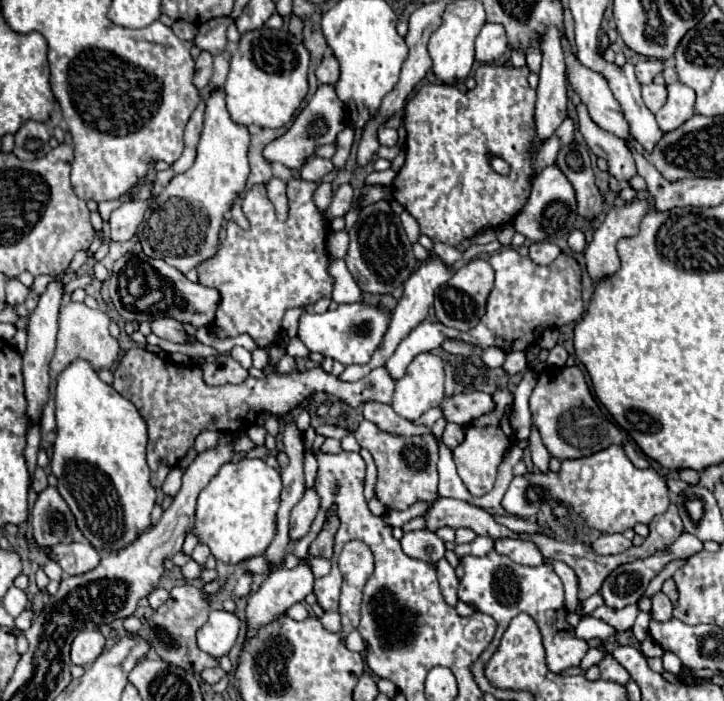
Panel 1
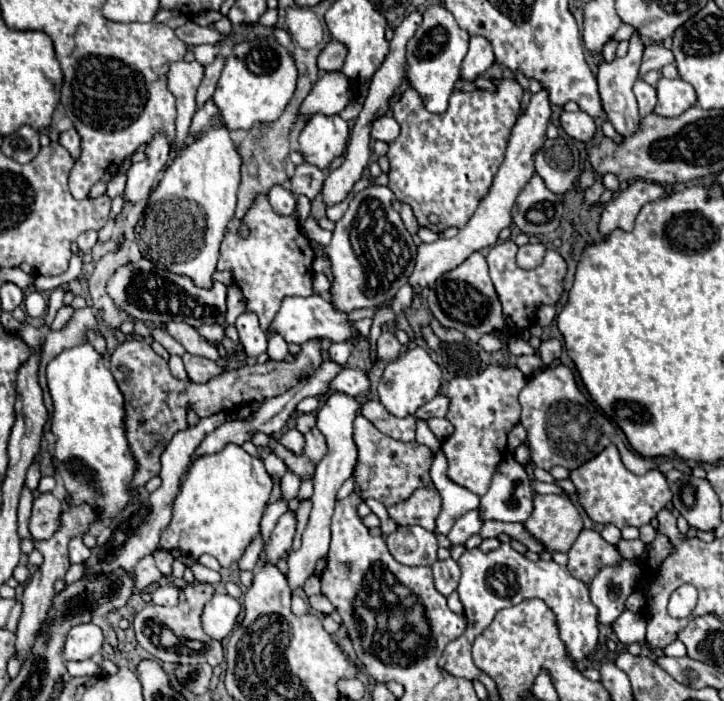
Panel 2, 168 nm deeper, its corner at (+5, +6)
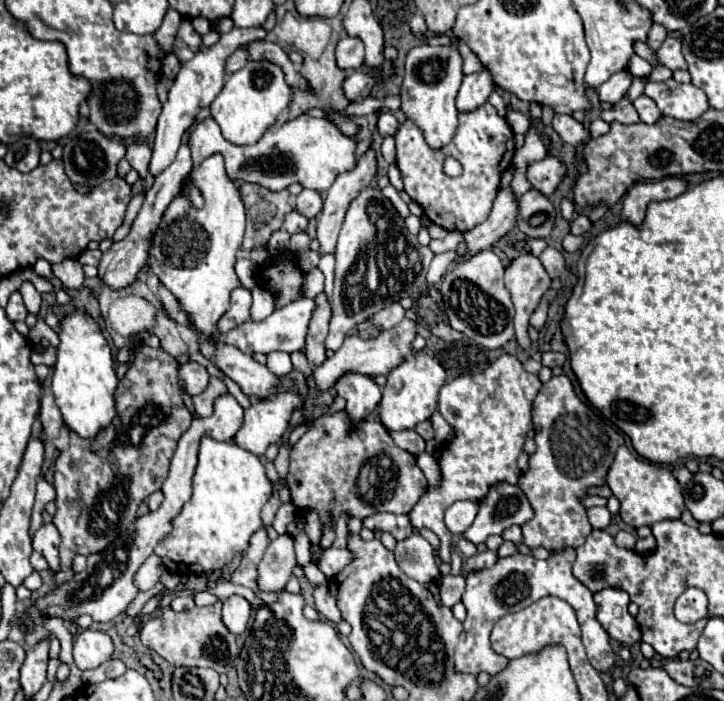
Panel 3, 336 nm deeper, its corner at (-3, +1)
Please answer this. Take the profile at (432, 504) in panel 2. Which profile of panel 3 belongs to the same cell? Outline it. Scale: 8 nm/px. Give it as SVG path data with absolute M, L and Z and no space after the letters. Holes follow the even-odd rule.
M375 513L363 521L365 527L373 531L389 531L397 541L409 537L413 533L413 525L409 515L395 515L395 513Z

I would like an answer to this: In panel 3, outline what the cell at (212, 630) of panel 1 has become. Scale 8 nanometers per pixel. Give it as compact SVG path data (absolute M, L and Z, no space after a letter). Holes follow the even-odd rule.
M233 595L223 601L223 623L233 635L241 635L247 629L251 615L251 605L239 595Z

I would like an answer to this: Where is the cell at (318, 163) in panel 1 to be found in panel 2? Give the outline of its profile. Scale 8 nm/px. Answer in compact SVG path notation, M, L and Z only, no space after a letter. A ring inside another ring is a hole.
M303 162L295 168L295 174L291 178L291 192L293 196L307 196L309 200L313 200L319 194L323 180L325 180L323 170Z

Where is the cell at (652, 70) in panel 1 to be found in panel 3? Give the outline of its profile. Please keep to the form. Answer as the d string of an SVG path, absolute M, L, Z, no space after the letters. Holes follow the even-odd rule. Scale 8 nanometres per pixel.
M667 37L663 45L657 51L657 59L663 67L675 71L675 69L687 69L687 63L681 55L681 41L677 37Z

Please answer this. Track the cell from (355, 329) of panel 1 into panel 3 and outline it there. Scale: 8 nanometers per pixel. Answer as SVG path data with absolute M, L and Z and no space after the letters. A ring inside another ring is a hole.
M313 299L293 301L291 305L285 305L283 309L275 309L271 313L271 317L263 319L261 323L245 321L243 325L237 325L223 339L225 339L227 345L235 345L237 349L241 349L247 355L251 355L251 353L265 353L265 355L269 355L271 351L285 351L285 353L301 351L305 347L305 339L307 339L307 331L309 331L309 321L313 317L315 307L317 305L315 305Z

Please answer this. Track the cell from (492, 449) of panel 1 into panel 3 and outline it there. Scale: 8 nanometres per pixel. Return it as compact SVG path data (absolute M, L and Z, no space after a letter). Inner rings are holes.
M501 355L483 373L461 375L455 381L443 385L439 393L439 413L455 429L455 439L441 451L439 457L439 489L429 487L409 513L413 527L427 527L441 539L439 555L443 561L451 561L449 547L453 543L453 535L445 529L443 523L445 509L459 499L479 503L495 483L517 483L521 475L517 457L523 451L525 435L531 427L531 401L539 389L539 377L527 373L513 355Z

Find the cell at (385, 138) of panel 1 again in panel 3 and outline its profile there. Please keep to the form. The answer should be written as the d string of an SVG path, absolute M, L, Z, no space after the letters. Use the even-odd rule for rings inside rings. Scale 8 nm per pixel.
M381 111L379 121L377 121L377 129L379 129L381 137L393 137L397 133L397 129L399 129L399 123L393 117L391 111Z

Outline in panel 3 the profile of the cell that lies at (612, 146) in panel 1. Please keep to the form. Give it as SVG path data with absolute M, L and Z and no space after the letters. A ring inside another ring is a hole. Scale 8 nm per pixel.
M555 115L553 117L553 129L569 145L581 145L589 139L589 131L583 127L583 123L575 121L571 115Z

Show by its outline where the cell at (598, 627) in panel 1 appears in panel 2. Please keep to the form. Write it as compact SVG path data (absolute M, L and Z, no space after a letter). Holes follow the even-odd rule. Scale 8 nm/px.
M625 610L617 618L617 622L613 624L613 632L617 634L617 638L623 644L633 644L633 642L643 644L643 640L645 640L645 618L641 614L633 614L633 612Z

